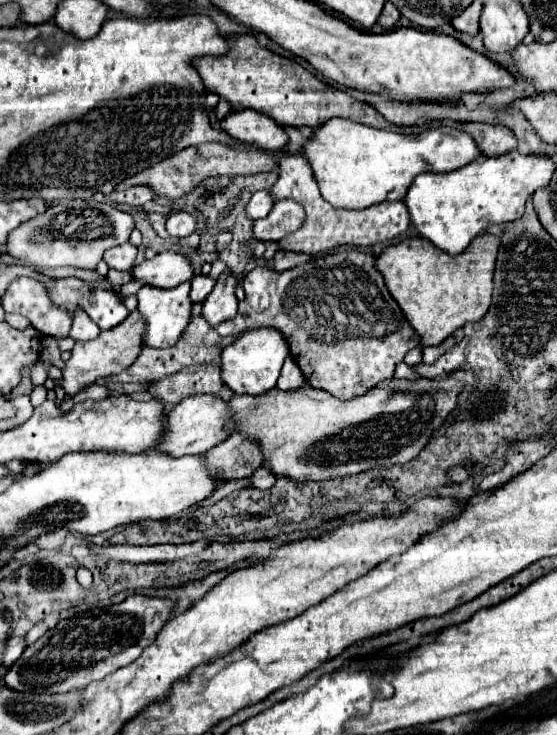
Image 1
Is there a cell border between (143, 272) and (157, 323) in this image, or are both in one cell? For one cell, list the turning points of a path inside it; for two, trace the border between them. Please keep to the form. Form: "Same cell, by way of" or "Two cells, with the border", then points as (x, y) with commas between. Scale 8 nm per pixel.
Two cells, with the border (143, 285), (149, 284), (150, 286), (157, 286), (158, 288), (168, 289), (175, 288), (176, 286), (183, 284), (184, 282), (191, 281)

